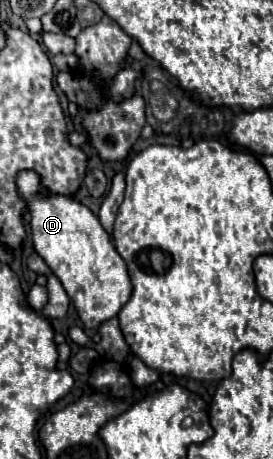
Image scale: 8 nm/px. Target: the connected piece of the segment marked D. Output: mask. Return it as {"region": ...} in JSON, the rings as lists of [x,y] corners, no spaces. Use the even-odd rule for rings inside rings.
{"region":[[[32,169],[20,171],[16,175],[16,189],[20,199],[26,201],[30,213],[34,249],[62,281],[84,325],[88,329],[96,329],[102,321],[116,317],[132,293],[132,283],[124,267],[124,259],[120,259],[116,253],[98,217],[72,197],[46,193],[40,175]]]}

